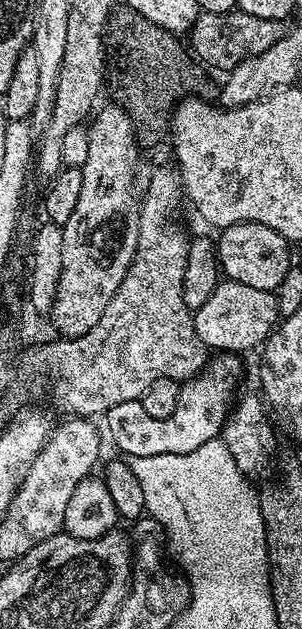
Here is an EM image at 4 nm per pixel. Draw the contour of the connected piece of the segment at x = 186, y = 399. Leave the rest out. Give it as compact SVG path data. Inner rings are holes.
M185 394L179 407L176 408L176 414L171 419L155 419L150 417L150 413L146 413L146 409L142 409L139 401L131 399L125 403L114 405L114 409L106 412L106 420L108 419L108 431L106 427L106 435L112 438L112 443L125 456L137 459L138 457L154 457L155 455L165 455L166 453L190 453L194 449L198 449L206 441L217 438L221 434L222 428L226 422L226 411L219 407L216 403L207 403L204 399L199 399L196 395Z

